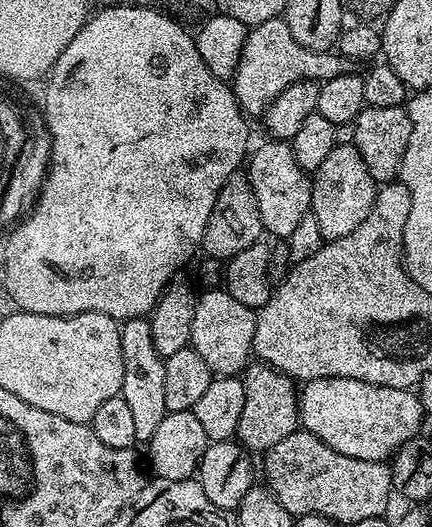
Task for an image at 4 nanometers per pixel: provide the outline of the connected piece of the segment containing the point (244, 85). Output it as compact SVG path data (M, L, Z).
M277 17L274 22L257 24L250 27L245 40L245 48L241 48L239 62L235 65L233 75L233 89L235 99L243 113L248 116L266 115L267 107L271 101L289 84L298 82L328 82L333 76L342 74L354 74L357 70L357 63L352 58L330 50L310 50L305 44L297 44L293 40L293 32L289 32L289 24L282 17Z

